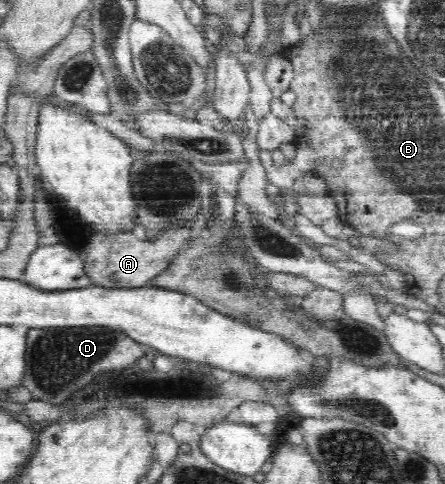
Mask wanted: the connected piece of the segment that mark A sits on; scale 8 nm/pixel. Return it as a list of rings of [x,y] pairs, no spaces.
[[[189,228],[165,233],[157,242],[144,240],[141,234],[101,236],[95,235],[83,248],[83,275],[91,286],[106,289],[144,287],[151,278],[161,274],[179,253],[187,249]]]

